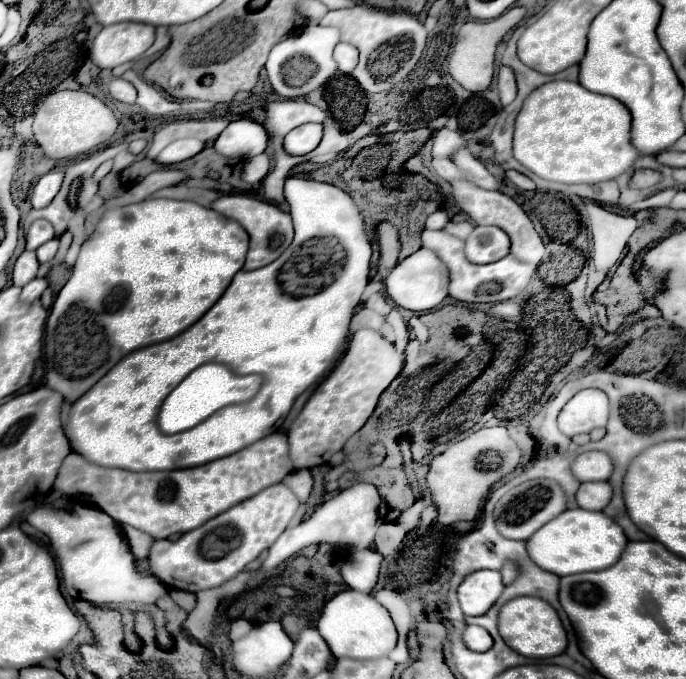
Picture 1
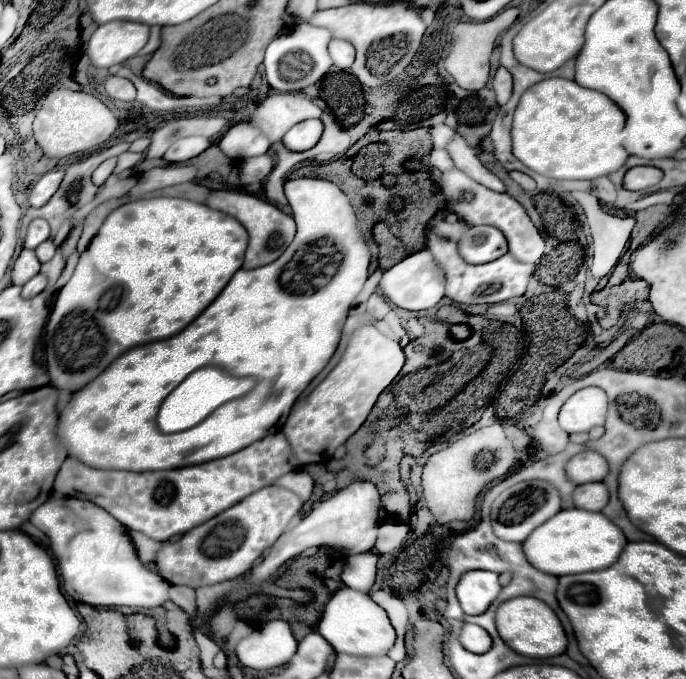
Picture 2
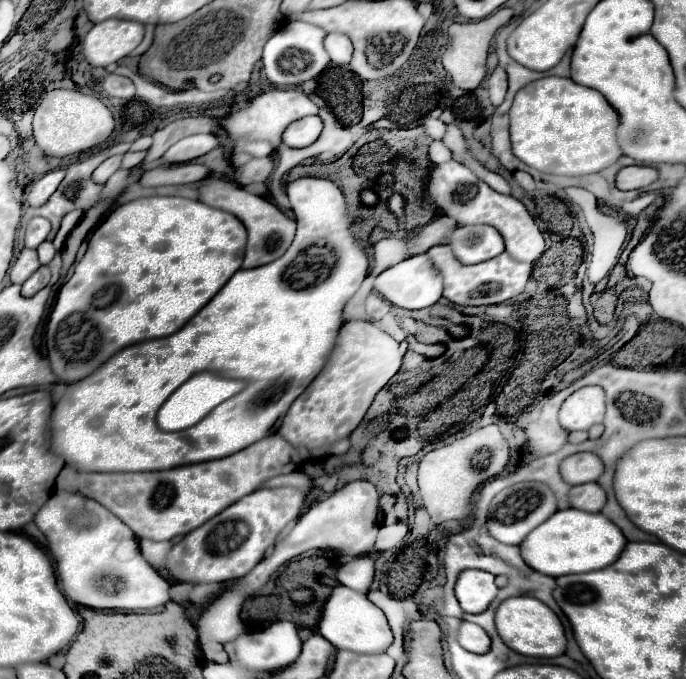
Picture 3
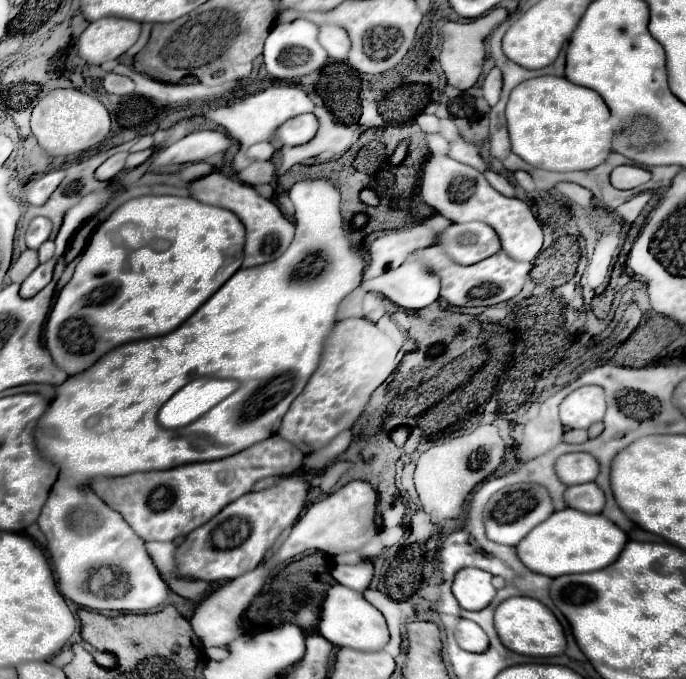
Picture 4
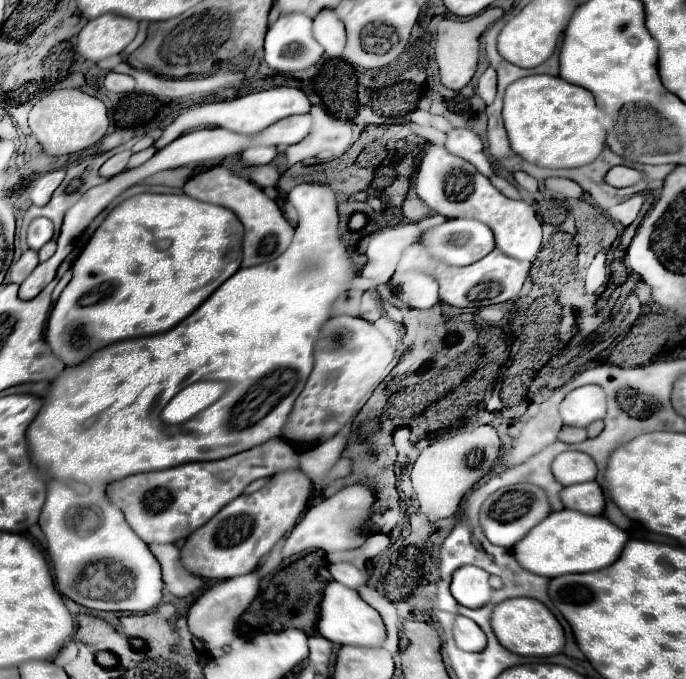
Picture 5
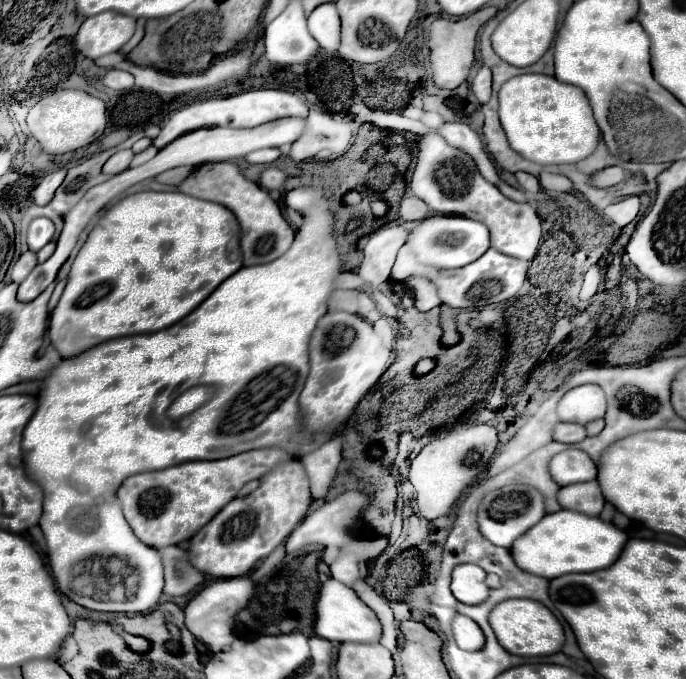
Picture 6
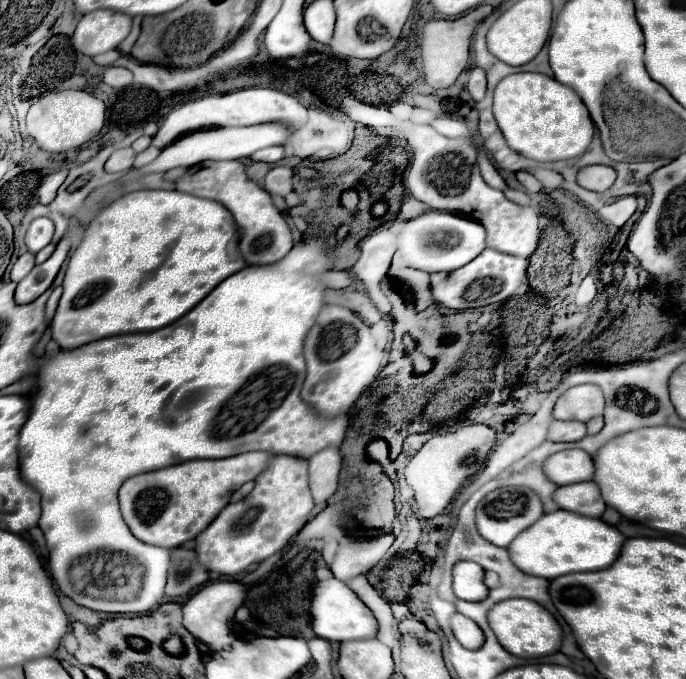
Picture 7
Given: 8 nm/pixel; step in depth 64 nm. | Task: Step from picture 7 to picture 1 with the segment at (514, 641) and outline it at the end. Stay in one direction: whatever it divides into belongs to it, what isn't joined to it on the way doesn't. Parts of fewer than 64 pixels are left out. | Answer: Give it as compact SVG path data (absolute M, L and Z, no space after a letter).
M518 596L510 602L506 602L498 614L498 630L500 630L500 636L504 638L504 642L512 650L516 650L528 658L552 658L552 656L562 654L568 646L566 630L562 628L562 622L556 614L556 610L548 602L544 602L540 598L532 598L532 596Z

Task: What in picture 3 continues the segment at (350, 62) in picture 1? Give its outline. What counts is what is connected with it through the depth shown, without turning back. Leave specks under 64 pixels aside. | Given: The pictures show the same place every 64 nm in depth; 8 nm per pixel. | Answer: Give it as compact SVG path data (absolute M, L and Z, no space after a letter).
M340 32L326 34L324 48L330 52L330 58L336 66L344 66L352 58L352 42L348 40L346 34L340 34Z

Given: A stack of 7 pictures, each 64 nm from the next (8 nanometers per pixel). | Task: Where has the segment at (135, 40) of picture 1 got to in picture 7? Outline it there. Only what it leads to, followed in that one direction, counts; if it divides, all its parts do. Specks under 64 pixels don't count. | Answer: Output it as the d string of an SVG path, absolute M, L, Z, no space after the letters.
M94 10L80 18L70 38L74 50L96 56L118 48L118 44L130 34L132 16L114 10Z

